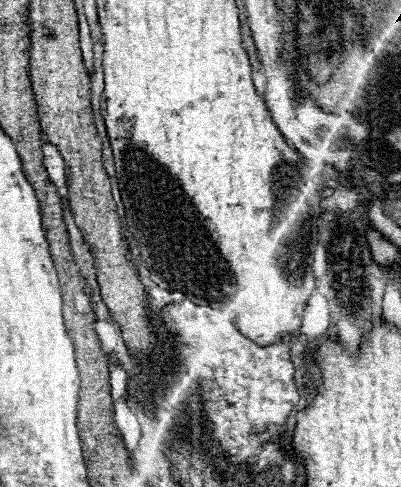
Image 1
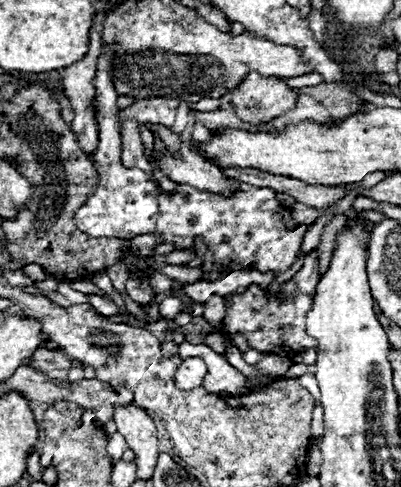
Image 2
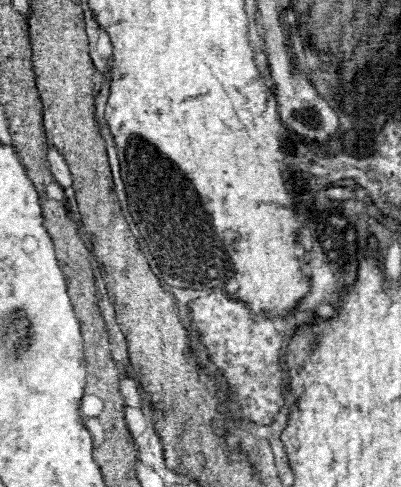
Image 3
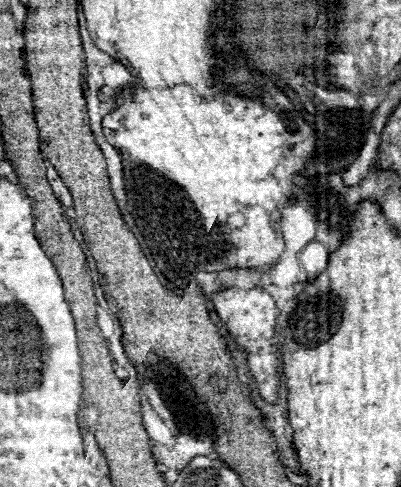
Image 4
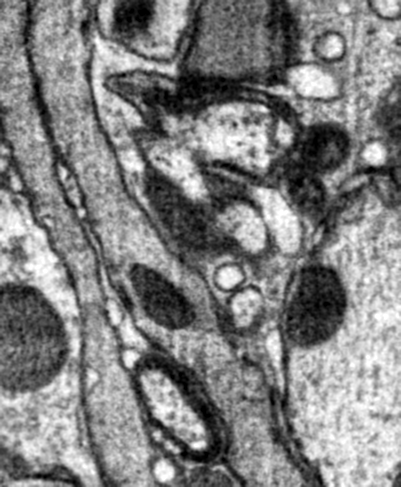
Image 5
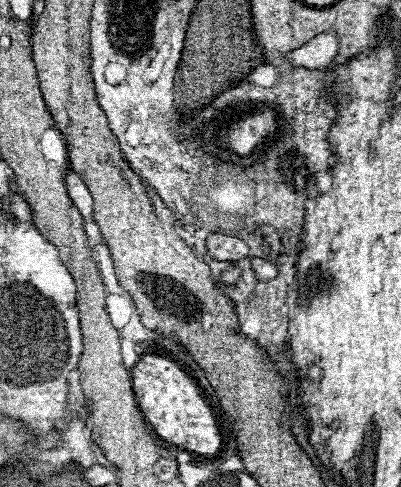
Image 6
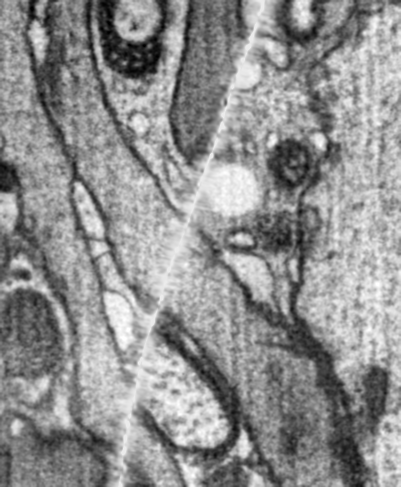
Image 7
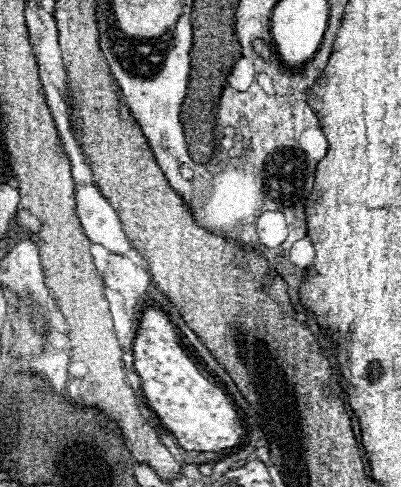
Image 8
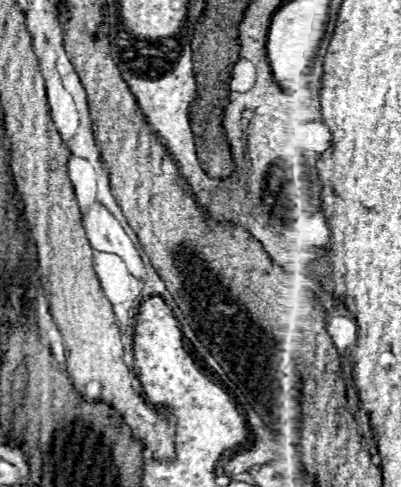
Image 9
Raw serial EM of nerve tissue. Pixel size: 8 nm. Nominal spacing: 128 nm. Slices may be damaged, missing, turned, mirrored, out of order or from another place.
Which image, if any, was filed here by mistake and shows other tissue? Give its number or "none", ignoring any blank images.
2

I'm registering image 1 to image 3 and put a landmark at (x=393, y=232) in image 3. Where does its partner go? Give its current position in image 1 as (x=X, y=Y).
(x=395, y=228)

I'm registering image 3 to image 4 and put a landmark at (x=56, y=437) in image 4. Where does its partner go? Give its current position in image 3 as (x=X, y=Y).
(x=60, y=427)

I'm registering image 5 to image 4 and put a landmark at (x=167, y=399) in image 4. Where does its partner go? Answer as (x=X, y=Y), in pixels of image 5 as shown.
(x=163, y=409)

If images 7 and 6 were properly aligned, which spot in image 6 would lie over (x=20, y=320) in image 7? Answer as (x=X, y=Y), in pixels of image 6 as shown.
(x=21, y=315)

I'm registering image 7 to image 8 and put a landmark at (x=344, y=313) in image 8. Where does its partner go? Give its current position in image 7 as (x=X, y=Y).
(x=345, y=308)

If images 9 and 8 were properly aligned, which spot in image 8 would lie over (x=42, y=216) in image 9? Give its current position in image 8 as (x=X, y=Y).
(x=43, y=210)

